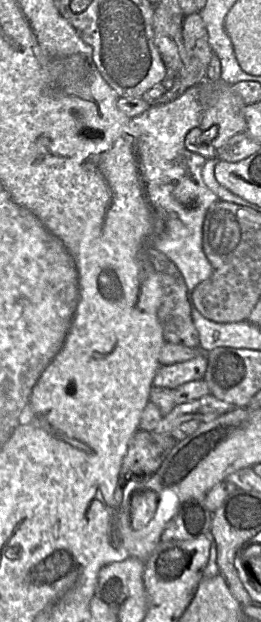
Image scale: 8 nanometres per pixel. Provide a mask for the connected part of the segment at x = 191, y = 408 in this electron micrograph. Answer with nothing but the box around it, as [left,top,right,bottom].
[154,394,239,434]

